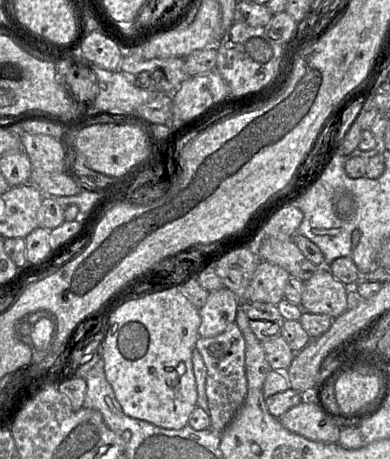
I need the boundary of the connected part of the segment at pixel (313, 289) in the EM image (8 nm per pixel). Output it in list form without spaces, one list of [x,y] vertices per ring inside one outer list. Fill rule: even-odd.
[[[330,269],[319,270],[303,282],[300,306],[304,311],[334,319],[348,310],[348,287],[336,279]]]

